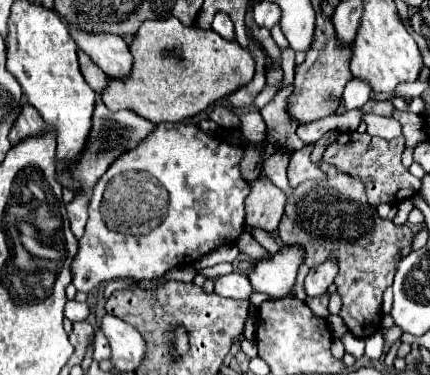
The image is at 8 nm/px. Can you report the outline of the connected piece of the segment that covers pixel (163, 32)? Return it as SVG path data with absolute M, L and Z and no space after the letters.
M177 18L169 20L147 20L137 32L133 44L129 46L133 54L133 74L129 82L109 82L109 90L103 94L103 102L113 110L129 108L137 110L143 118L159 122L183 122L191 116L197 116L217 100L233 94L241 86L249 84L255 76L255 58L247 48L241 48L237 42L223 40L213 30L201 30L195 26L181 26Z

